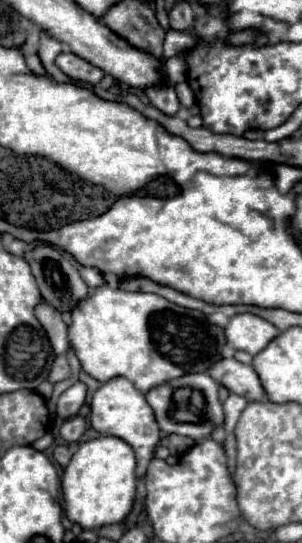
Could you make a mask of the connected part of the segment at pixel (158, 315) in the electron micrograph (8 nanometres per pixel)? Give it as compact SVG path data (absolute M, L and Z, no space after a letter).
M109 286L93 290L93 294L87 300L79 302L79 306L71 312L69 342L75 348L75 354L81 360L83 370L89 376L99 380L101 384L123 376L131 380L143 394L153 390L153 386L163 386L165 382L171 382L185 374L207 372L209 366L213 366L213 362L225 358L223 330L211 324L205 316L197 316L195 312L181 308L157 294L111 290Z

